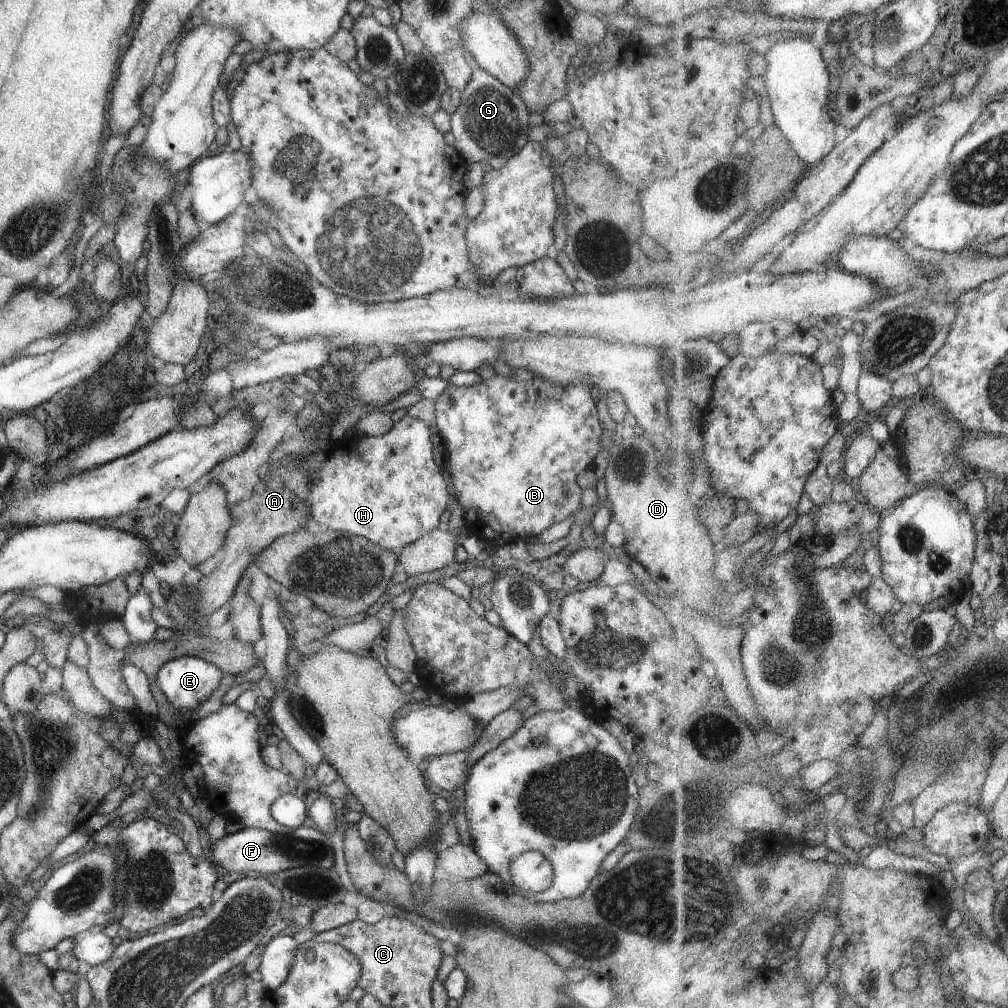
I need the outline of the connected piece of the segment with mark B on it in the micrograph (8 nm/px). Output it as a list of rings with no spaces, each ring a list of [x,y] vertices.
[[[512,369],[507,377],[496,374],[494,378],[481,379],[477,384],[470,387],[449,385],[435,398],[433,401],[434,423],[445,450],[443,466],[451,476],[455,499],[462,506],[462,518],[469,534],[478,536],[483,542],[487,542],[493,548],[501,547],[502,544],[505,545],[506,542],[509,543],[515,538],[526,542],[530,536],[537,536],[543,529],[550,527],[553,523],[562,521],[565,517],[578,510],[582,488],[577,485],[575,476],[584,468],[592,467],[593,458],[604,442],[604,435],[601,424],[597,419],[595,404],[593,404],[590,396],[591,390],[591,386],[586,384],[576,385],[575,387],[561,387],[548,383],[531,371]]]

